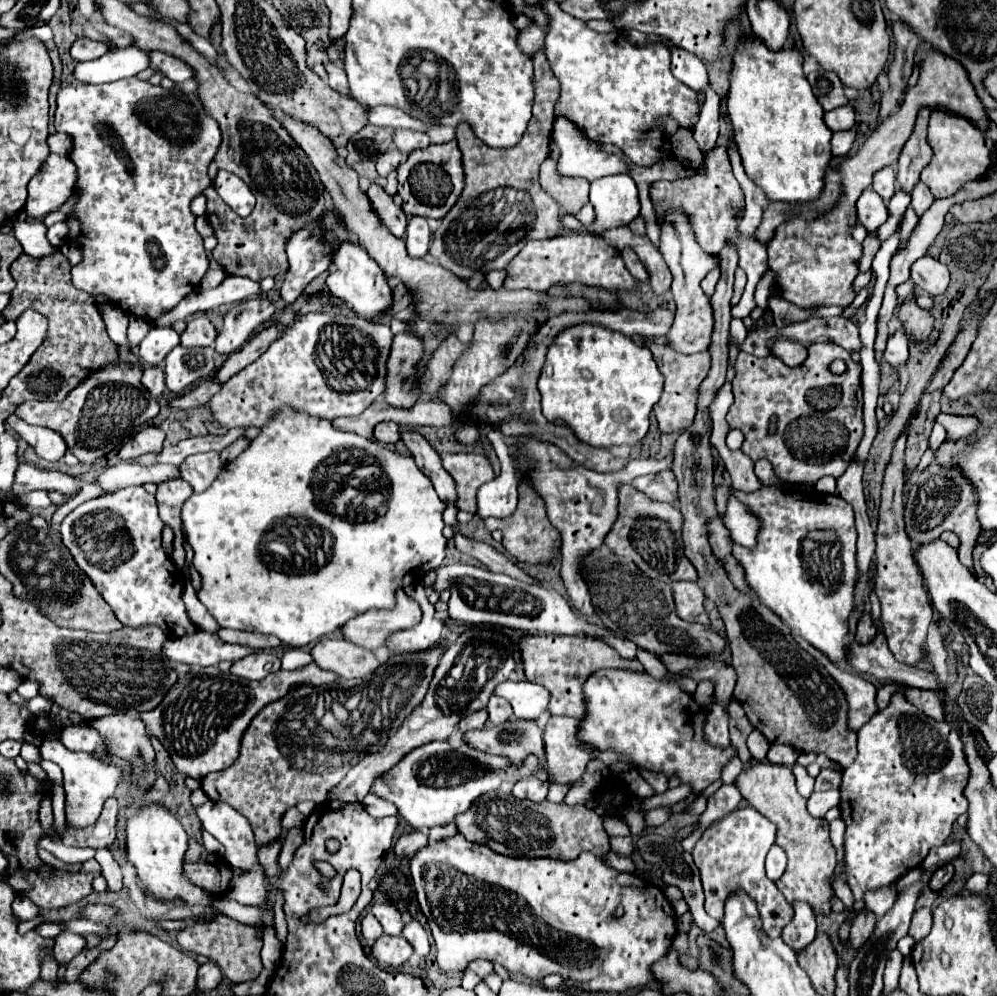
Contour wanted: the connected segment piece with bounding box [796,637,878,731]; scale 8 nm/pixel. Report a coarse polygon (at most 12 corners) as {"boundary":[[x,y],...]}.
{"boundary":[[800,637],[796,641],[840,683],[848,697],[848,723],[860,729],[878,713],[876,687],[830,663]]}

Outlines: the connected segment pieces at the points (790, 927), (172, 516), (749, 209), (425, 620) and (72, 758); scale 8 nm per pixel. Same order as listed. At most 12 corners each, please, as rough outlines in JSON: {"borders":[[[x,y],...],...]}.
{"borders":[[[794,903],[794,919],[782,939],[802,951],[816,937],[810,905]],[[182,479],[158,483],[160,519],[174,531],[172,559],[185,564],[182,505],[192,489]],[[732,135],[728,155],[734,176],[745,192],[742,235],[754,235],[762,209],[754,202],[755,186],[744,171]],[[422,585],[406,589],[422,607],[422,621],[388,639],[396,653],[422,651],[442,639],[444,621]],[[58,739],[40,745],[64,771],[66,821],[88,827],[120,769]]]}

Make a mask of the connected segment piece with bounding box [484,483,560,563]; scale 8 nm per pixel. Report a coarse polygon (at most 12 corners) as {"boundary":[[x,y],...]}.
{"boundary":[[518,485],[518,509],[488,517],[518,561],[548,563],[560,545],[542,499]]}

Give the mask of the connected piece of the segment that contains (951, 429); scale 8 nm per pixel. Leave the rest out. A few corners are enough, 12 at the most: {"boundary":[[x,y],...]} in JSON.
{"boundary":[[944,415],[936,421],[946,429],[946,441],[970,437],[978,429],[974,417]]}

